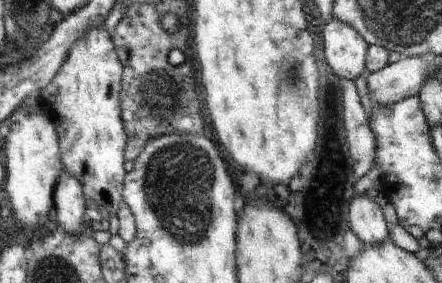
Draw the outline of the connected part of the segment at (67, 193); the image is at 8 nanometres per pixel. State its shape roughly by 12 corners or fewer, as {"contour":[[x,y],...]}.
{"contour":[[61,169],[53,194],[60,228],[87,229],[81,183]]}

